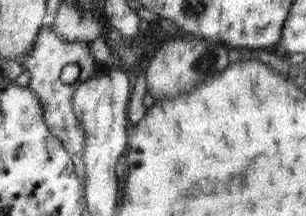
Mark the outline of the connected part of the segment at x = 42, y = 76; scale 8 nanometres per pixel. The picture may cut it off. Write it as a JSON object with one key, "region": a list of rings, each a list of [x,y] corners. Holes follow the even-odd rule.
{"region":[[[44,28],[44,31],[40,31],[39,36],[36,38],[33,50],[25,57],[22,67],[24,67],[24,71],[28,70],[30,72],[28,89],[32,89],[36,96],[40,98],[45,113],[45,121],[50,132],[56,135],[64,148],[67,148],[68,152],[71,153],[71,158],[74,159],[75,171],[80,179],[86,179],[84,178],[84,162],[82,162],[84,132],[83,126],[80,125],[75,116],[74,94],[81,82],[92,77],[99,70],[98,61],[91,56],[88,42],[67,42],[67,40],[64,40],[64,36],[60,36],[56,30]],[[68,64],[77,64],[80,68],[80,74],[76,81],[64,84],[61,80],[61,72],[62,68]]]}

